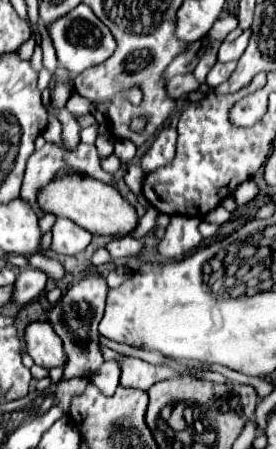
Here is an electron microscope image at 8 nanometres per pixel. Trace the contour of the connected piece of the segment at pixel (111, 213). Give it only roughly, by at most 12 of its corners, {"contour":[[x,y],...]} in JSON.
{"contour":[[64,173],[36,209],[92,235],[128,235],[134,207],[112,185]]}

